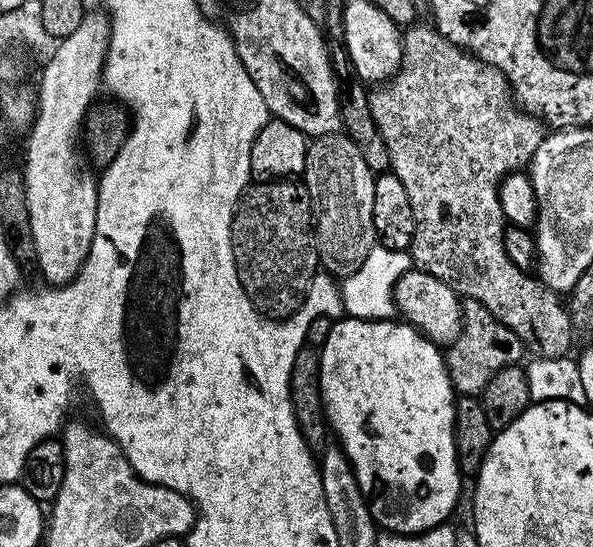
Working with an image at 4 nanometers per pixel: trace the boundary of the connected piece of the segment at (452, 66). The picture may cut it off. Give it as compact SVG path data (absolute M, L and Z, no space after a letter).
M413 24L403 31L404 55L400 61L400 69L395 71L387 82L379 83L368 96L374 124L389 150L391 173L396 174L398 180L402 180L402 188L406 188L406 196L410 196L410 208L414 208L414 236L410 253L415 269L442 280L442 284L449 286L452 291L460 295L461 299L471 300L485 306L497 320L506 324L506 328L510 328L510 332L514 332L514 336L518 336L521 347L527 353L529 350L529 355L535 356L537 359L558 358L567 355L570 351L568 349L572 346L572 337L574 337L572 317L568 314L567 305L562 301L561 295L545 286L539 277L533 276L527 270L514 268L514 263L510 261L510 256L506 256L504 247L506 219L500 203L500 183L508 175L523 171L531 163L534 152L538 152L538 144L542 144L542 140L546 136L546 126L535 114L530 114L517 105L508 79L500 70L487 66L480 59L463 50L461 46L455 46L453 42L448 42L431 25L420 25Z

